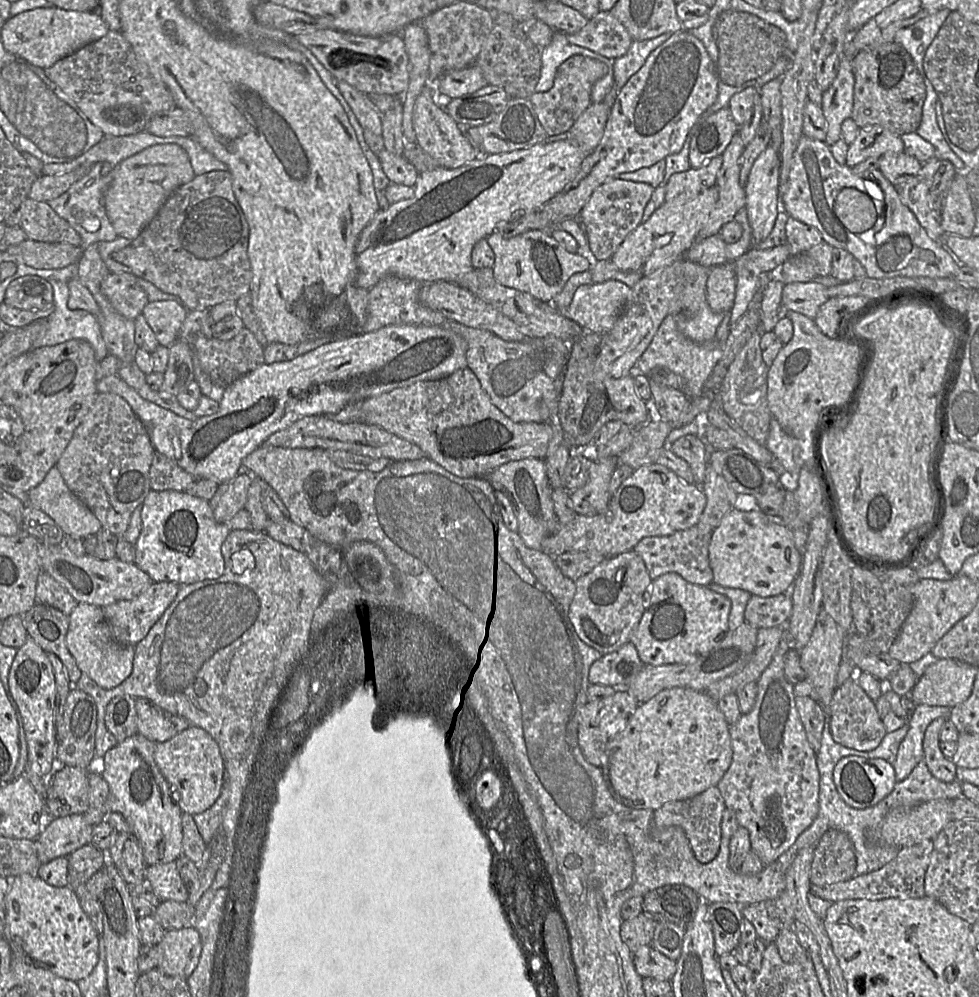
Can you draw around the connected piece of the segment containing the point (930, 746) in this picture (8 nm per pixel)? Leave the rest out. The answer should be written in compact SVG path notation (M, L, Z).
M946 719L933 720L925 730L923 737L923 762L937 779L943 782L956 781L957 766L951 759L945 758L940 750L939 734Z

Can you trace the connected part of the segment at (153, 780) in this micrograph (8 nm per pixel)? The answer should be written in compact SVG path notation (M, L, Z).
M139 733L133 735L109 749L102 757L96 757L88 770L99 772L109 786L109 797L102 807L88 808L83 814L84 819L94 826L105 821L112 812L124 816L131 826L132 833L137 837L143 850L144 861L147 866L176 862L182 856L182 814L180 808L173 802L170 787L161 774L154 758L155 743L149 741Z

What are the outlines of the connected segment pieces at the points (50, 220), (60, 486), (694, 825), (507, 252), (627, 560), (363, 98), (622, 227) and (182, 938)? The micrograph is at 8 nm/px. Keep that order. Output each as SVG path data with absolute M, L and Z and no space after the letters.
M27 198L18 211L21 217L19 226L25 231L27 239L80 245L78 232L67 220L60 217L48 202Z
M55 466L27 496L28 504L49 515L67 538L84 539L102 530L100 521L70 491Z
M713 787L692 798L670 802L655 810L650 823L650 832L658 837L668 827L681 827L695 858L701 863L708 863L718 855L721 848L723 840L721 823L725 810L725 802L720 791Z
M546 229L528 230L512 238L493 231L486 240L495 255L492 270L496 281L545 302L553 300L573 274L590 268L587 258L566 251Z
M633 550L607 557L590 572L579 577L575 580L576 593L568 610L569 620L578 637L603 655L628 643L645 611L646 594L652 582L643 559Z
M337 81L340 93L364 130L380 135L382 116L368 94L365 94L344 81Z
M616 178L610 179L594 190L577 219L597 260L610 259L624 239L643 222L644 209L654 190L655 188L647 183Z
M188 925L166 930L156 948L159 952L157 968L169 976L187 979L197 966L201 939L197 929Z

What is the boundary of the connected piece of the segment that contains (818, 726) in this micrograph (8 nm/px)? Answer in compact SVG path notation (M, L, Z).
M796 696L795 701L807 740L817 752L820 748L820 738L826 723L824 707L810 697Z

